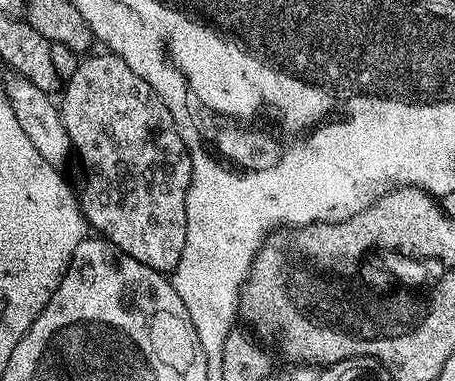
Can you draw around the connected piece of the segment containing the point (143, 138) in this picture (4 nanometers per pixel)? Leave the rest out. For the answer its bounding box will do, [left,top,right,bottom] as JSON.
[60,52,192,272]

